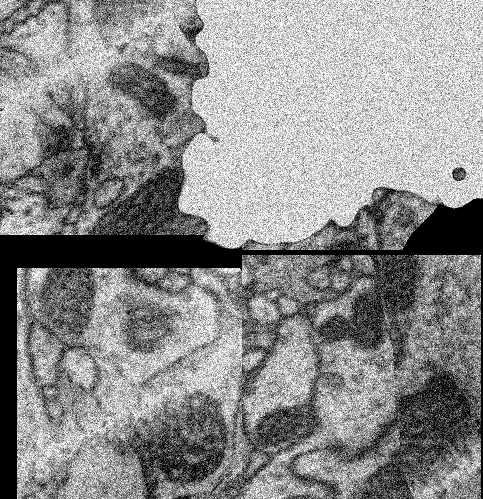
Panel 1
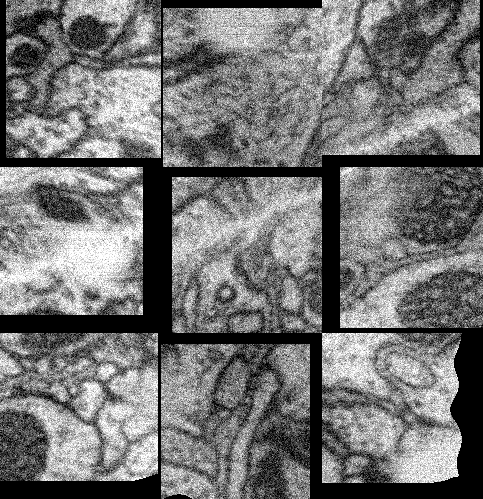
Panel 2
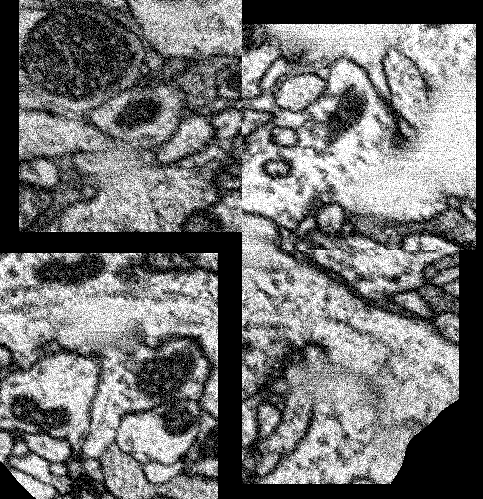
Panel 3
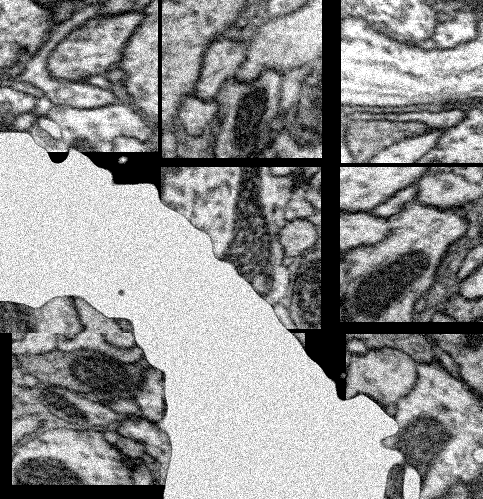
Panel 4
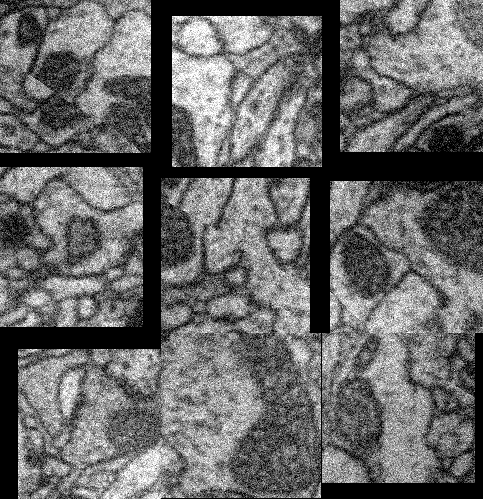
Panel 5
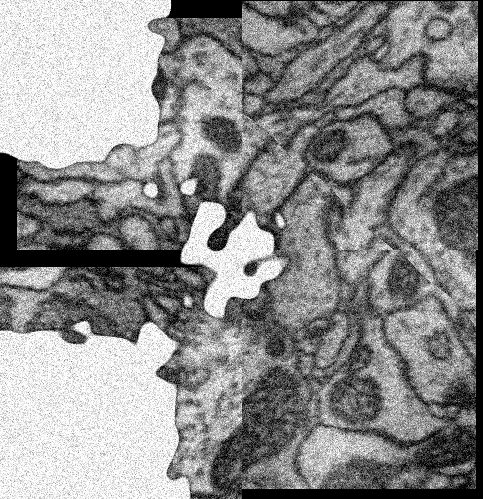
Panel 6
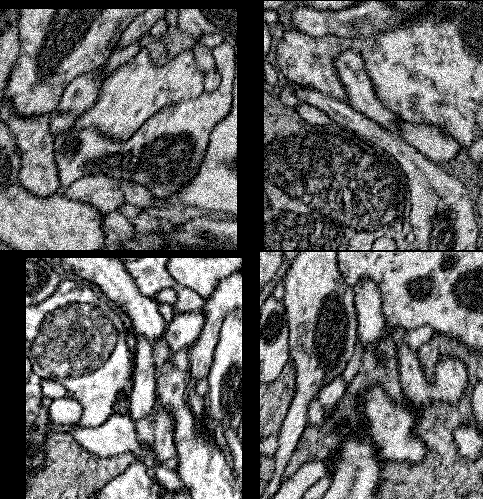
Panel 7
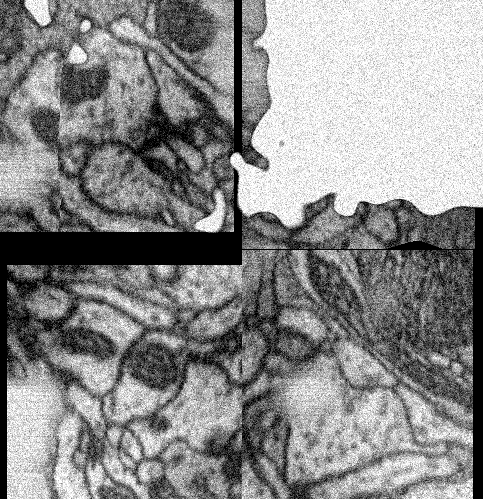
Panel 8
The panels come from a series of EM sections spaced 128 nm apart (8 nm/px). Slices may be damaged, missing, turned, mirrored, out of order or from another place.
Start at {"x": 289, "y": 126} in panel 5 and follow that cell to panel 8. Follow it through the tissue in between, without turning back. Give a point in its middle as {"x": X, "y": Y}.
{"x": 218, "y": 270}

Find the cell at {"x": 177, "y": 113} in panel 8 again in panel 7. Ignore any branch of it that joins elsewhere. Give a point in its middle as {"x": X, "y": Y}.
{"x": 369, "y": 303}

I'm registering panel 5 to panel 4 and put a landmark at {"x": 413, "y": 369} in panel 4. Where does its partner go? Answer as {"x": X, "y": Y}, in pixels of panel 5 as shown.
{"x": 110, "y": 14}

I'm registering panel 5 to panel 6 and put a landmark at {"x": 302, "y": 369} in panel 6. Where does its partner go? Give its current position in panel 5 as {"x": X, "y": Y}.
{"x": 310, "y": 381}

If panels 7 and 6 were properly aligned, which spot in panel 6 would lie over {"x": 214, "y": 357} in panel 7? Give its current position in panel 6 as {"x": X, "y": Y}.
{"x": 345, "y": 104}

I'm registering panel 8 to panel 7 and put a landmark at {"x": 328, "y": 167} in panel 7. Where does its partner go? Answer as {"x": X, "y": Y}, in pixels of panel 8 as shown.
{"x": 421, "y": 310}

